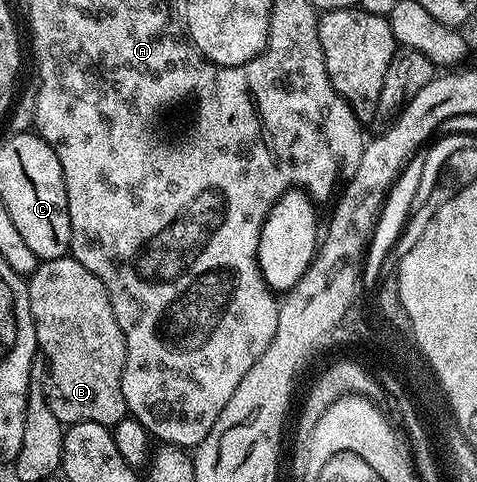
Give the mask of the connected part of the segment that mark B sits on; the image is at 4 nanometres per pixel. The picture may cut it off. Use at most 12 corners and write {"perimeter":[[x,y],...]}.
{"perimeter":[[71,255],[28,278],[44,400],[66,426],[126,420],[125,336]]}

